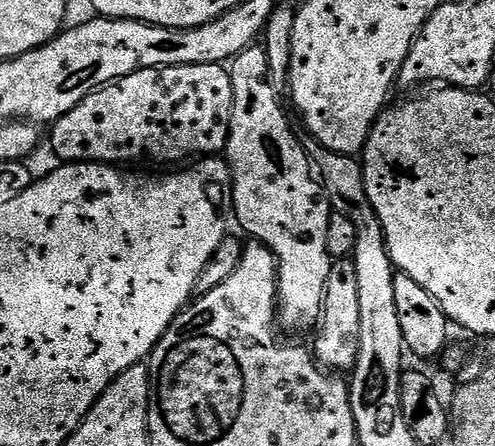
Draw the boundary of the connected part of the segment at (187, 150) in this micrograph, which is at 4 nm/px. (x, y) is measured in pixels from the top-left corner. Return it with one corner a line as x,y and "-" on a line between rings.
190,64
189,66
159,66
158,68
146,68
145,70
139,70
134,72
130,76
125,78
119,78
113,82
107,82
102,88
98,88
90,96
86,96
86,100
79,102
74,109
70,112
66,112
66,116
62,116
54,123
51,123
50,130
52,130
52,150
54,153
60,157
59,161
61,163
67,164
70,162
98,162
101,164
124,164
120,162
184,162
187,163
189,160
199,159
201,156
208,156
204,154
216,154
225,149
228,144
228,133
230,132
230,120
232,119
232,109
234,108
234,88
230,84
230,76
228,75
228,70
225,69
223,65
217,64
211,66
210,64

